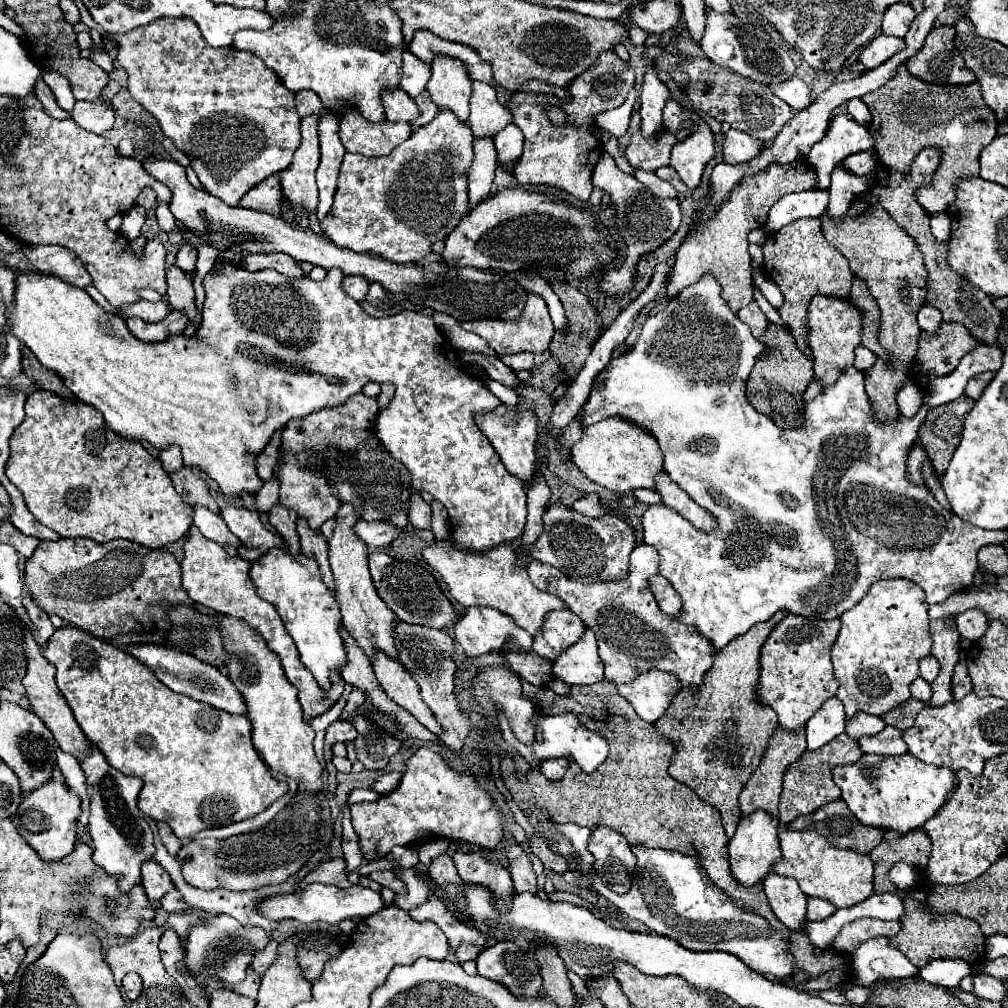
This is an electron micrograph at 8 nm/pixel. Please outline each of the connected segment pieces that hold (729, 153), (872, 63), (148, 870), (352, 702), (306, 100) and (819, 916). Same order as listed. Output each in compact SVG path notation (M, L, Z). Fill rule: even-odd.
M729 130L723 142L723 160L727 164L743 164L761 154L763 142L751 138L741 130Z
M877 34L863 50L859 60L863 62L863 66L867 70L881 66L887 58L895 56L897 52L905 50L905 40L897 38L897 36L885 36L885 34Z
M153 860L145 862L145 866L141 868L141 884L145 888L149 902L153 902L153 904L157 904L169 890L175 888L169 874Z
M353 688L351 694L349 694L349 700L347 700L347 706L345 706L345 712L343 712L343 720L347 720L349 716L353 716L361 706L365 704L365 692L361 688Z
M301 90L295 94L295 108L299 112L299 116L309 116L309 114L325 114L327 110L321 106L321 100L317 98L317 94L313 94L311 90Z
M807 898L807 920L823 920L831 916L837 908L821 898Z

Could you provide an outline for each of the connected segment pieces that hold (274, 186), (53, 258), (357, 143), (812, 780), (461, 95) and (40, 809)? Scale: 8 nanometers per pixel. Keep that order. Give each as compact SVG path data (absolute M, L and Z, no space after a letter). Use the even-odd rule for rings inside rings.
M271 174L267 180L253 186L239 200L239 206L253 208L253 210L266 212L271 216L286 220L297 220L298 216L303 216L301 206L283 204L283 192L281 192L281 184L279 184L279 174Z
M25 246L23 252L35 270L53 274L77 288L91 286L89 272L71 250L63 246Z
M349 108L339 120L339 136L347 152L365 156L387 156L411 136L411 124L393 124L389 120L369 122L359 110Z
M845 732L827 742L817 750L805 750L799 760L795 760L783 774L783 794L779 802L779 822L789 824L793 818L801 814L809 814L831 800L839 798L839 788L831 780L831 772L839 764L853 764L863 756L857 740L849 738Z
M435 54L431 68L433 74L427 82L431 100L439 108L453 110L461 122L467 122L471 96L471 80L467 66L461 64L457 58Z
M47 782L45 786L23 794L23 802L13 816L13 826L25 838L25 842L37 852L37 856L45 862L57 862L65 858L75 846L75 826L81 814L81 800L61 782Z

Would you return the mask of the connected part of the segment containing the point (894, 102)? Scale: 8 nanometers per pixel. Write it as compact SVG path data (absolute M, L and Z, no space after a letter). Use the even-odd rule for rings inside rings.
M899 66L885 86L861 100L873 114L869 132L875 140L875 154L887 168L909 172L911 158L925 146L937 146L943 150L941 168L933 174L931 186L917 192L919 204L931 214L943 212L955 202L955 190L961 180L979 176L979 154L997 136L997 118L983 102L977 82L969 86L927 84L911 76L905 66Z

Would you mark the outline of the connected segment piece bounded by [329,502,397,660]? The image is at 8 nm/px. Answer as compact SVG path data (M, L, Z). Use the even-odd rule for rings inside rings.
M341 502L339 512L335 516L337 524L333 530L333 536L329 540L329 564L333 570L333 578L337 584L337 602L343 614L343 626L353 634L353 638L357 640L357 644L363 648L363 652L371 658L373 650L379 648L383 650L387 656L397 660L397 650L393 644L393 626L397 616L393 614L393 610L379 598L371 574L369 574L369 566L367 566L367 546L365 542L361 542L361 538L353 532L353 524L361 518L361 510L349 502Z

